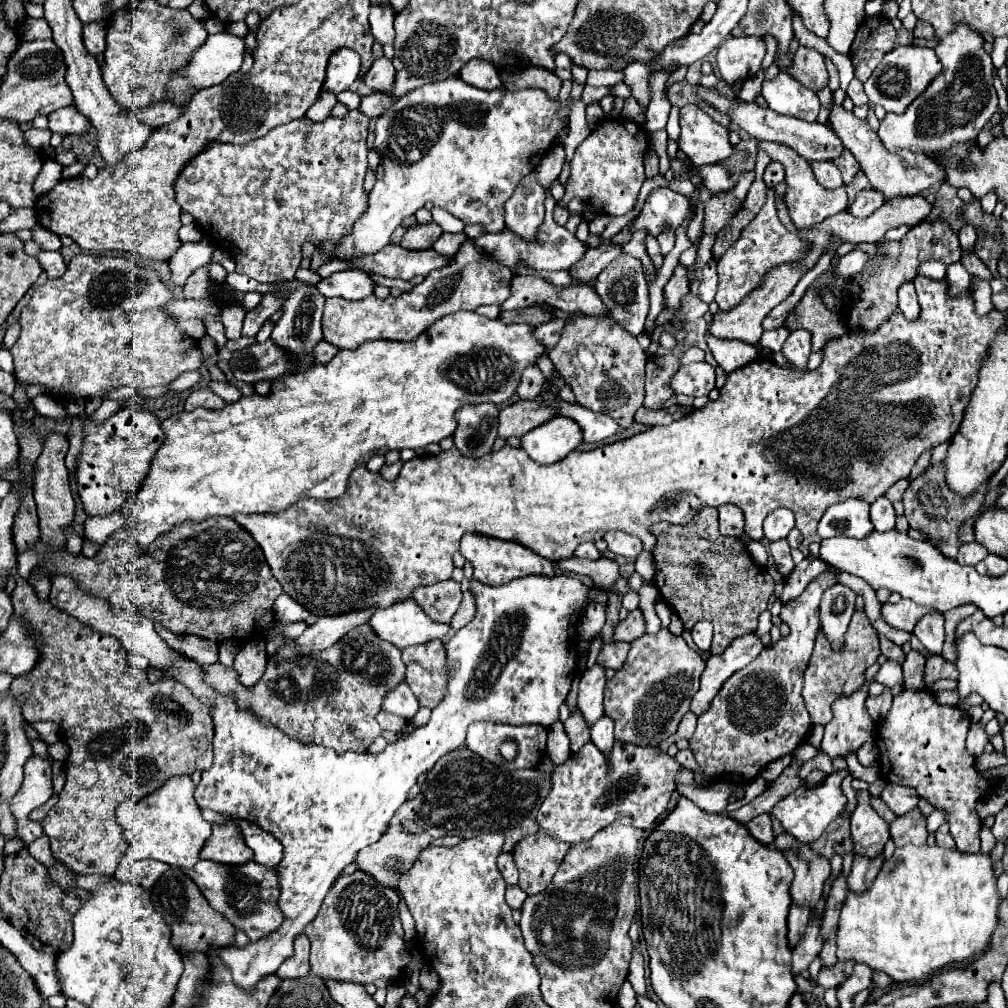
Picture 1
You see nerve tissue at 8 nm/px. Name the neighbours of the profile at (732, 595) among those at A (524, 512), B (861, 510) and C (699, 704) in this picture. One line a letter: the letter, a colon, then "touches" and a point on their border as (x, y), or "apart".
A: touches (674, 524)
B: apart
C: touches (732, 641)

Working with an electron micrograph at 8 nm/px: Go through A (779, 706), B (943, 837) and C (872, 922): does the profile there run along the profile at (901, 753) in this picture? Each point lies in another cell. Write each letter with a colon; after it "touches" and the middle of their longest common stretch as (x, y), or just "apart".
A: apart
B: touches (952, 835)
C: touches (966, 851)

